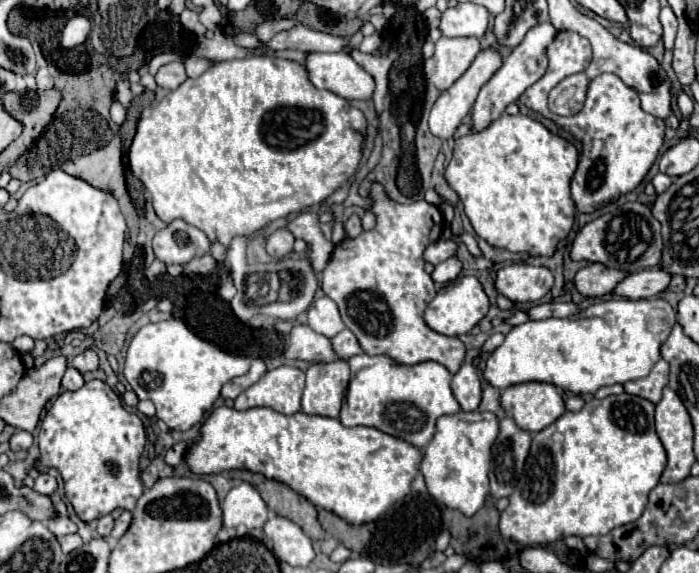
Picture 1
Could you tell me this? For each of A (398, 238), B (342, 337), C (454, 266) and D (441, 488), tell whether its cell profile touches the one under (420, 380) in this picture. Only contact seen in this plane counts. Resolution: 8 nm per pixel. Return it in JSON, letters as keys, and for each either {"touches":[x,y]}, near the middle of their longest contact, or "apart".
{"A":{"touches":[410,365]},"B":{"touches":[354,355]},"C":"apart","D":{"touches":[434,425]}}

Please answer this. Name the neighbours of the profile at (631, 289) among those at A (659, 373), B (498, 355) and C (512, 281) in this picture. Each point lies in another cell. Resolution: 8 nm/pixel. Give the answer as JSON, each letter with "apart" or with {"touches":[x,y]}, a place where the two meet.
{"A":"apart","B":{"touches":[635,299]},"C":"apart"}

